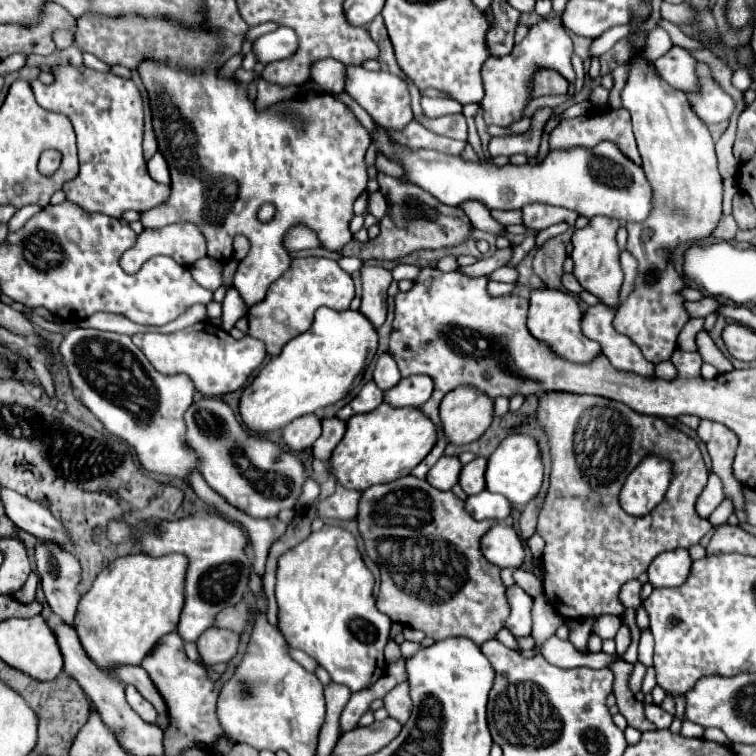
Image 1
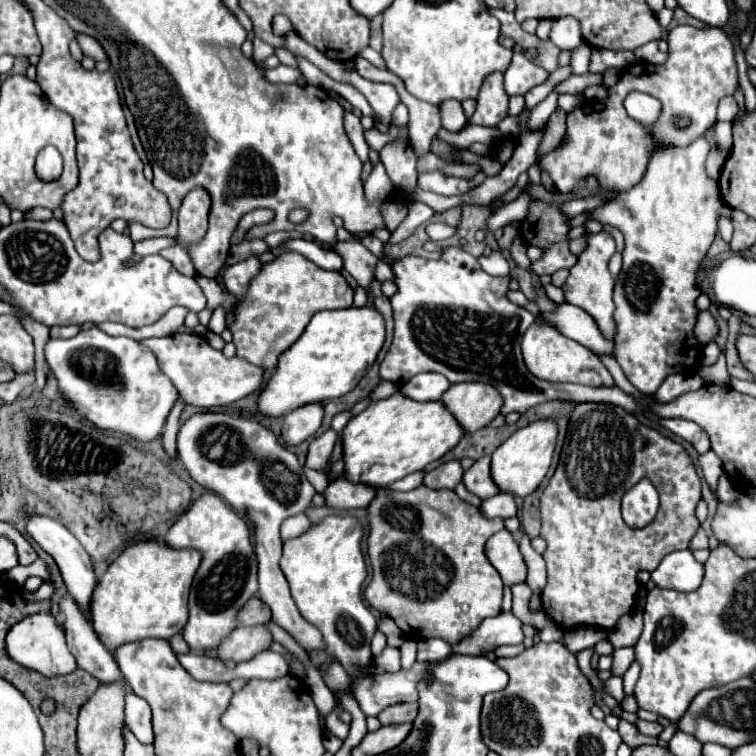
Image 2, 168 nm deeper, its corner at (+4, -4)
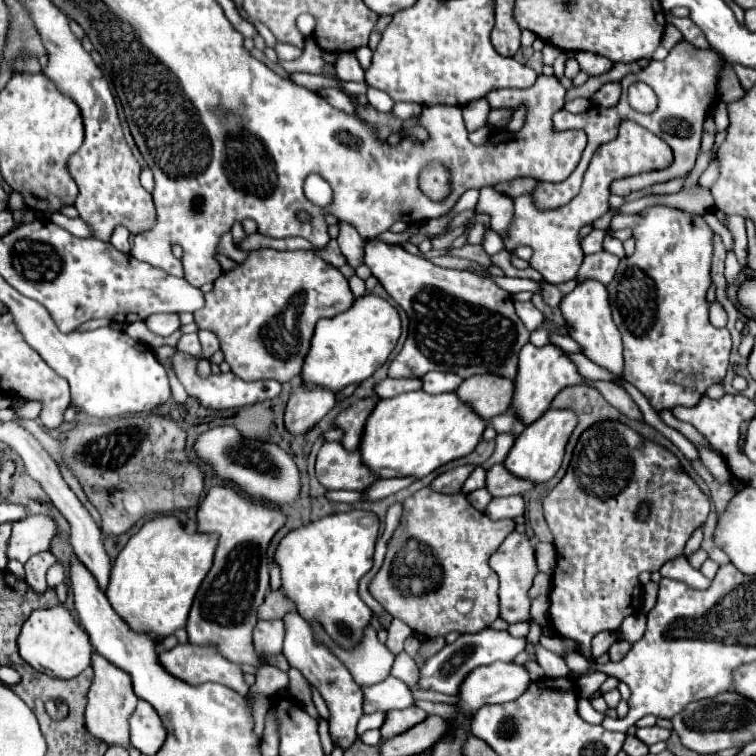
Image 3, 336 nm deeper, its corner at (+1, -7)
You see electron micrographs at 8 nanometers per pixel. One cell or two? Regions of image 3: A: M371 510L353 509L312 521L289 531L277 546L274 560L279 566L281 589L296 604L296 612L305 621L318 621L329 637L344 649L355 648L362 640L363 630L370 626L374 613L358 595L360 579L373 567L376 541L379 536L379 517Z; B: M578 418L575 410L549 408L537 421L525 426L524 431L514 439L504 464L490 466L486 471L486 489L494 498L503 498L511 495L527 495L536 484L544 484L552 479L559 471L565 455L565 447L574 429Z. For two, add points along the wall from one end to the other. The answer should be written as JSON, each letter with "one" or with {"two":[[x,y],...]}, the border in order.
{"A":"one","B":{"two":[[504,464],[515,475],[524,479],[530,479],[535,484]]}}

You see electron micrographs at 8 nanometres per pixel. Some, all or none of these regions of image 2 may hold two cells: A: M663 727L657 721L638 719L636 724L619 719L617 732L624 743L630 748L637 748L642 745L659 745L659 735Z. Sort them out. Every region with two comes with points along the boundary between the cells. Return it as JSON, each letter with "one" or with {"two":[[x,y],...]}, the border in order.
{"A":{"two":[[635,724],[641,733],[658,737]]}}

